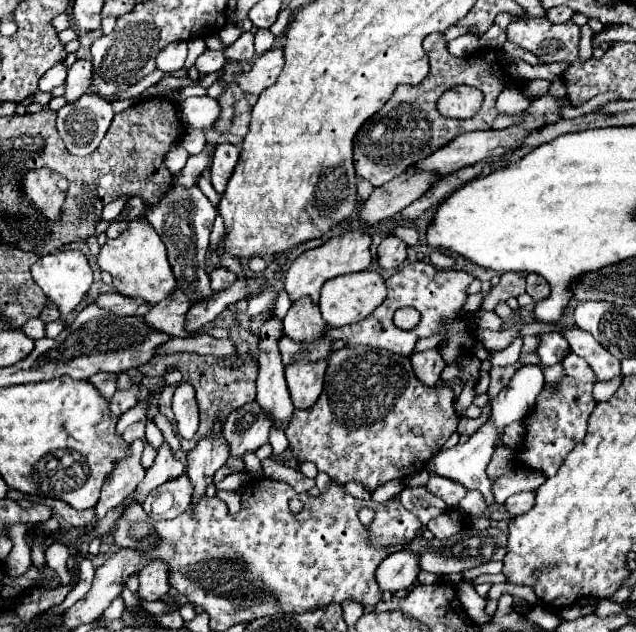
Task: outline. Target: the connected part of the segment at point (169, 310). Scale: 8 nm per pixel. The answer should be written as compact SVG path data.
M175 289L175 293L171 297L153 305L143 315L143 319L145 319L145 323L149 323L149 327L153 327L155 331L161 331L165 335L189 337L189 335L185 335L185 329L183 329L185 313L189 311L189 307L191 305L187 301L187 295L179 289Z

